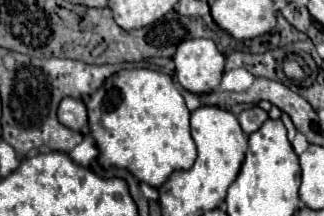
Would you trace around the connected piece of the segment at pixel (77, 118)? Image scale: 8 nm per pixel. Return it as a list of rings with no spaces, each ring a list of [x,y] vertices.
[[[66,97],[62,99],[62,103],[58,105],[58,121],[62,125],[66,125],[68,129],[80,131],[86,123],[88,123],[88,115],[86,115],[86,107],[82,101]]]

